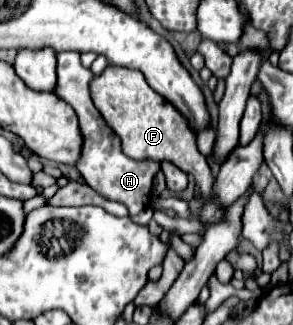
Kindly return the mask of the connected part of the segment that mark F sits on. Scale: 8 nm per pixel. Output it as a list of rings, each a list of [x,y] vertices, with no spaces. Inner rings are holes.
[[[109,64],[99,76],[91,80],[89,88],[97,110],[101,112],[105,122],[115,130],[115,134],[121,138],[125,154],[129,154],[131,158],[157,158],[159,162],[171,160],[185,174],[193,174],[197,182],[195,198],[205,198],[205,206],[199,212],[201,220],[205,224],[217,224],[225,220],[229,206],[223,206],[213,196],[215,178],[207,164],[207,158],[199,154],[195,146],[193,130],[189,130],[189,124],[185,122],[185,118],[181,118],[181,114],[175,110],[173,104],[169,104],[165,98],[161,98],[157,92],[153,92],[147,86],[147,80],[139,70],[119,68]]]

